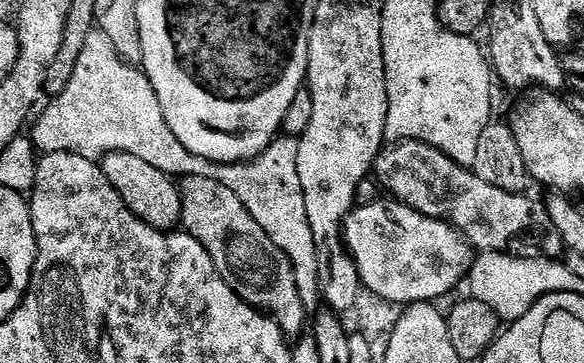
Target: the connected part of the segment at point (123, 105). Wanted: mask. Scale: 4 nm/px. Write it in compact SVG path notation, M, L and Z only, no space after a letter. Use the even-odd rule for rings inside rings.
M97 29L86 39L70 84L48 104L32 133L41 154L76 154L97 162L110 153L140 155L140 159L148 159L152 167L160 167L160 171L175 179L200 175L221 183L248 207L252 219L264 227L264 235L286 253L294 268L296 287L304 307L308 311L319 308L322 301L322 292L318 289L320 261L318 245L308 223L308 207L304 207L304 187L300 187L299 138L279 136L259 157L237 165L219 165L217 161L192 155L192 151L172 135L160 99L156 99L156 91L145 73L139 66L125 61L116 47L112 47L112 39Z

